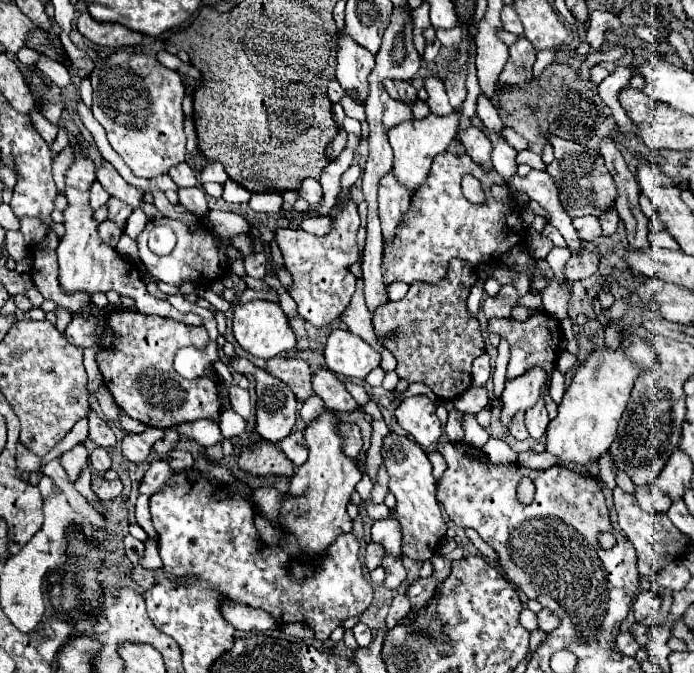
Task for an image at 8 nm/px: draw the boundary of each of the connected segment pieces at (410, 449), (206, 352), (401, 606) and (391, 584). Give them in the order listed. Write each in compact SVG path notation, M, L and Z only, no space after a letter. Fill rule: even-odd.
M388 433L382 443L384 467L390 475L390 493L396 497L398 523L402 527L402 553L414 561L430 559L440 541L446 535L446 523L436 501L436 481L432 477L432 465L418 443L406 435Z
M208 343L206 349L194 349L194 347L184 347L176 353L174 359L174 369L186 377L186 379L196 379L206 375L206 369L210 363L214 363L218 359L218 351L216 351L216 343Z
M396 595L392 599L392 605L390 605L390 611L388 611L388 617L386 617L386 627L396 625L406 615L406 609L410 609L406 595Z
M386 555L382 561L382 567L386 569L386 579L384 579L384 587L386 589L398 589L400 583L406 579L406 569L402 565L402 559L394 559L392 555Z

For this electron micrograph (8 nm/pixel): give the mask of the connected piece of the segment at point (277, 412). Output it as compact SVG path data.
M232 357L228 359L232 369L238 371L238 373L244 373L244 375L254 375L256 377L256 393L258 393L258 407L256 407L256 431L272 441L272 443L278 443L282 441L286 435L292 433L294 429L294 423L296 423L296 405L298 405L298 399L296 395L290 391L290 387L286 383L282 383L278 377L274 375L266 375L264 369L258 369L256 365L252 365L248 359L244 357Z

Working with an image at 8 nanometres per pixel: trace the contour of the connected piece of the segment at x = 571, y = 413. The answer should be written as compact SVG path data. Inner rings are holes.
M630 337L630 341L628 349L620 347L618 351L610 351L604 347L590 353L590 357L576 369L576 375L558 407L558 417L552 419L546 429L546 451L560 463L590 467L598 463L598 457L608 451L614 441L634 379L638 377L638 365L654 367L656 363L656 353L646 341L638 337Z

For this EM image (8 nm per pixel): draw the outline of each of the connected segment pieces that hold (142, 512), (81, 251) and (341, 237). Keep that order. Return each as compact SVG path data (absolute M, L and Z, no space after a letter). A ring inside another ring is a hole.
M138 495L138 501L136 501L136 521L138 525L148 533L148 537L158 543L158 533L152 525L152 519L150 519L150 511L148 511L148 497L146 495Z
M88 157L78 159L78 163L72 163L72 167L66 171L66 197L68 197L68 209L64 211L64 227L66 227L66 235L60 239L58 245L58 265L60 265L60 287L64 293L74 295L78 291L86 291L88 295L94 293L108 293L108 291L116 291L120 295L128 295L136 301L136 309L140 313L146 315L160 315L160 317L168 317L186 325L202 325L202 319L194 313L180 313L176 311L168 301L160 301L156 297L152 297L146 291L144 281L140 279L140 273L136 269L136 265L126 263L112 247L108 247L106 243L102 243L100 235L98 235L98 223L92 219L90 207L86 207L88 203L88 189L92 185L92 181L96 179L96 171L94 165Z
M350 201L346 203L342 215L334 219L334 229L324 237L316 237L302 229L288 229L288 227L278 227L274 231L276 243L284 255L286 269L294 279L294 289L290 295L298 305L298 315L304 317L314 327L324 327L336 317L340 317L356 291L356 279L350 273L350 265L354 263L354 259L358 259L356 249L358 227L360 227L360 215L356 205Z

